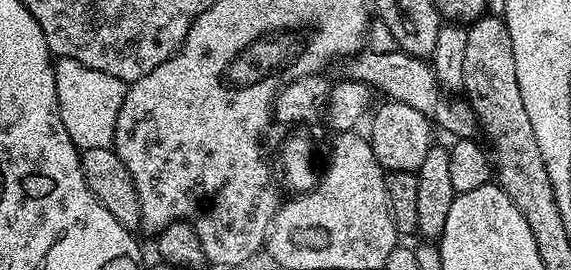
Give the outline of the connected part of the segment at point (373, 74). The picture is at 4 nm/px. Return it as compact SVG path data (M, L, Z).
M365 48L359 54L343 59L342 66L343 77L347 81L365 82L373 91L380 93L381 90L385 99L410 104L410 108L418 108L418 112L425 114L429 122L439 129L441 126L446 133L452 134L453 139L477 137L478 123L474 108L463 97L453 96L442 89L432 70L431 61L415 58L398 49L392 52L374 52Z

